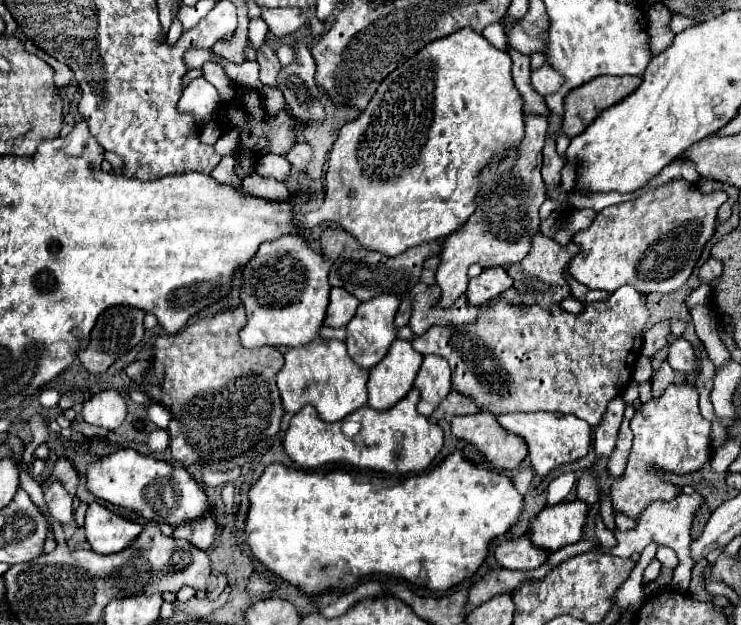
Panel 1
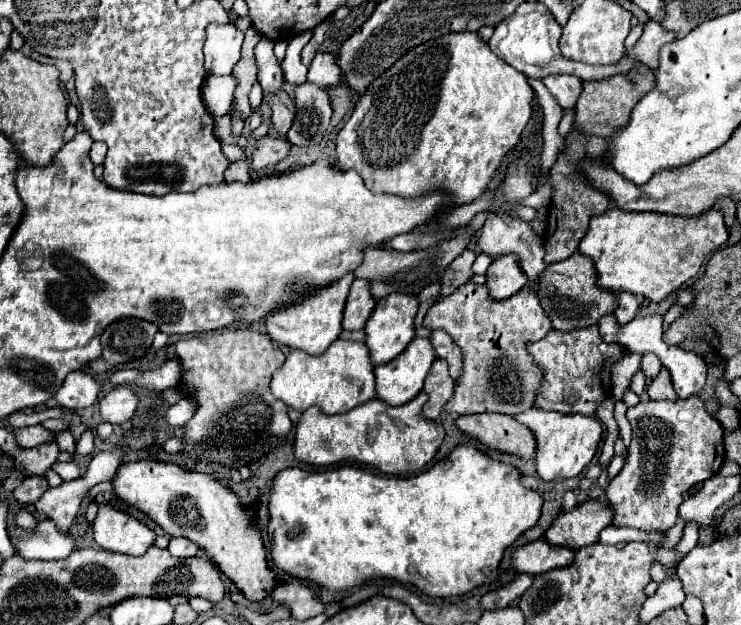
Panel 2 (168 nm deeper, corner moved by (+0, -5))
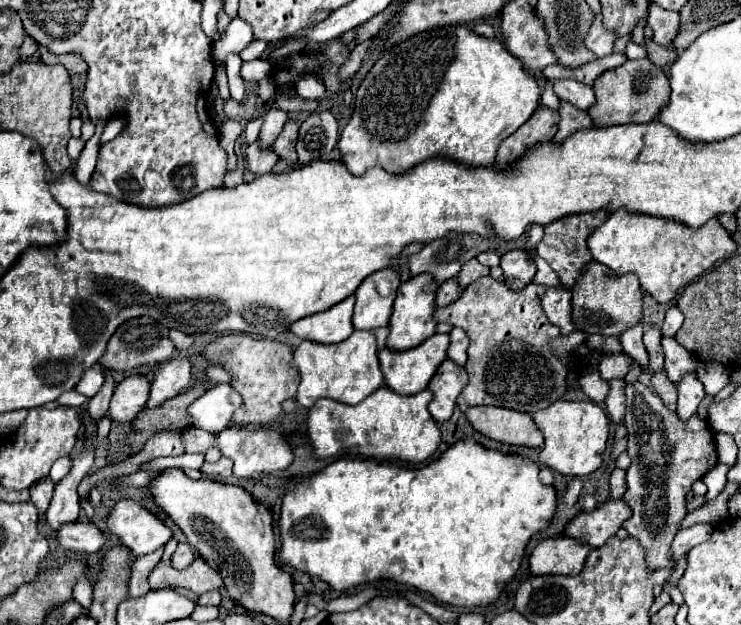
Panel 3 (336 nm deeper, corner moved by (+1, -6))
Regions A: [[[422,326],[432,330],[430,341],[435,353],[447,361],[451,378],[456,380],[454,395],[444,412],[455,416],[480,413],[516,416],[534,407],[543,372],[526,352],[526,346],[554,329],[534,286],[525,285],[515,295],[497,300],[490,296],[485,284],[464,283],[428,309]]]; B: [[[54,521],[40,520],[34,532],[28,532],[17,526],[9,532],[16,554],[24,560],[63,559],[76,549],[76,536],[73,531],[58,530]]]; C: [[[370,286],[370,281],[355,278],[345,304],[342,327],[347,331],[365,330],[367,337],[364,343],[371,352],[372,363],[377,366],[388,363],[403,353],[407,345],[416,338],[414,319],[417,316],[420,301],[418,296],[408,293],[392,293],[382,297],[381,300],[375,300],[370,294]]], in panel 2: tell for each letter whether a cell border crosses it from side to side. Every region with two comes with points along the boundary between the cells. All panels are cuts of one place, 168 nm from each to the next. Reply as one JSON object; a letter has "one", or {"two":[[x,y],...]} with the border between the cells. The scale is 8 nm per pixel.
{"A":{"two":[[432,330],[438,328],[444,330],[460,349],[462,364],[460,375],[456,380]]},"B":"one","C":{"two":[[377,300],[366,320],[364,328]]}}

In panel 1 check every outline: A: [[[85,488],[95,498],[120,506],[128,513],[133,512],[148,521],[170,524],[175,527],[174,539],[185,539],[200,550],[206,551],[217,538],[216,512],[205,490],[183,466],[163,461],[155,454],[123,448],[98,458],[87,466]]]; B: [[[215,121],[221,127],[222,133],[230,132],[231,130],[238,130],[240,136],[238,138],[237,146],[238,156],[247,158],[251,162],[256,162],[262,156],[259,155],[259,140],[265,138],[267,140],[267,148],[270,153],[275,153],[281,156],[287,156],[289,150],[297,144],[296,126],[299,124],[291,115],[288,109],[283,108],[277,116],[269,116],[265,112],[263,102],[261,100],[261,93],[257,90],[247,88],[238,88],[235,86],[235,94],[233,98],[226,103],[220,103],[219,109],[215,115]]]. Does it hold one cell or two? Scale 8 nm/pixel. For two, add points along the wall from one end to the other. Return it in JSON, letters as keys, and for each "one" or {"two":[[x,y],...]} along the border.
{"A":{"two":[[212,508],[197,519],[186,521],[175,527]]},"B":"one"}

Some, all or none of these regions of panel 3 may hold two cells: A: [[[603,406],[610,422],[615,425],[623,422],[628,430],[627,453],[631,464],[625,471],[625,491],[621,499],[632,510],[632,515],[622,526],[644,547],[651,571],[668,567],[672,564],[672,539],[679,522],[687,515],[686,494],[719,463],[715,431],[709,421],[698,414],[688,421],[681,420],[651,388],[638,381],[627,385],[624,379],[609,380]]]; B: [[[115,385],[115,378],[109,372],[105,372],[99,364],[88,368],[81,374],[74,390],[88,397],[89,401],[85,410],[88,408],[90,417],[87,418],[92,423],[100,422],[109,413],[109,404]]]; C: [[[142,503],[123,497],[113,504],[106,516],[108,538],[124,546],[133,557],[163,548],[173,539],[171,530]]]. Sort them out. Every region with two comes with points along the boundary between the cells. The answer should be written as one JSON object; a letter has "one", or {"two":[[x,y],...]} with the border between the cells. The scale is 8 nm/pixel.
{"A":{"two":[[626,384],[624,389],[623,421]]},"B":{"two":[[105,372],[101,388],[89,399]]},"C":"one"}

